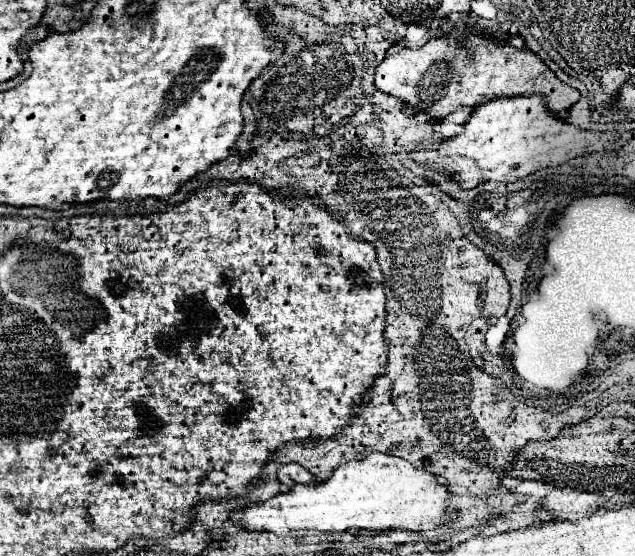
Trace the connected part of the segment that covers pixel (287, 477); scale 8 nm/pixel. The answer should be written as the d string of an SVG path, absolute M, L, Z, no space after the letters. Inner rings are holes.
M282 463L278 467L278 481L292 487L294 483L314 483L314 477L298 463Z

